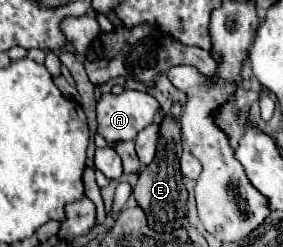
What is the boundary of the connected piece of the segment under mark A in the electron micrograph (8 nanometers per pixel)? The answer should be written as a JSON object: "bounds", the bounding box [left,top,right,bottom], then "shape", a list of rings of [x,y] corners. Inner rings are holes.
{"bounds":[97,91,159,145],"shape":[[[123,91],[121,95],[113,95],[113,93],[103,95],[97,101],[97,121],[99,121],[97,133],[101,133],[109,141],[109,145],[113,141],[133,141],[141,129],[153,123],[153,115],[157,113],[157,109],[159,109],[159,103],[155,101],[155,97],[141,91]]]}

